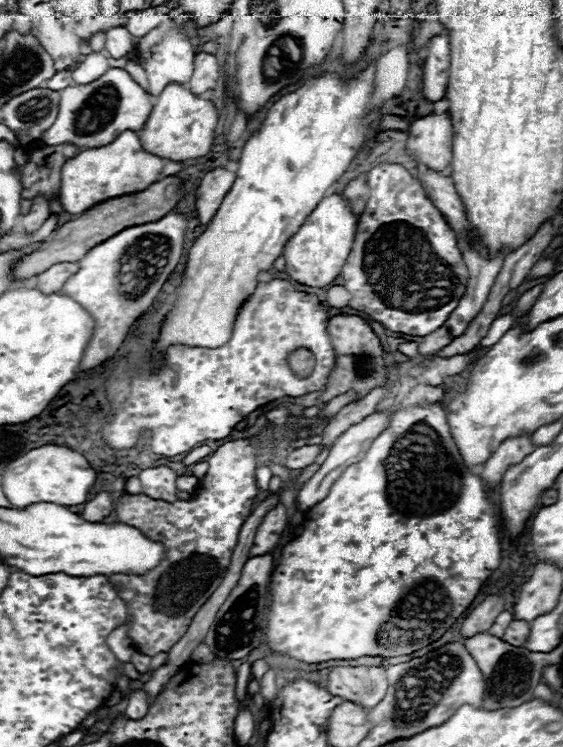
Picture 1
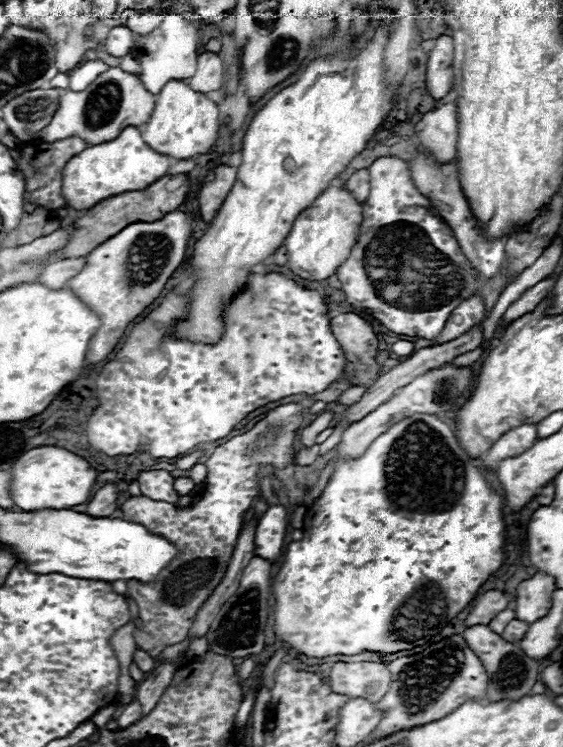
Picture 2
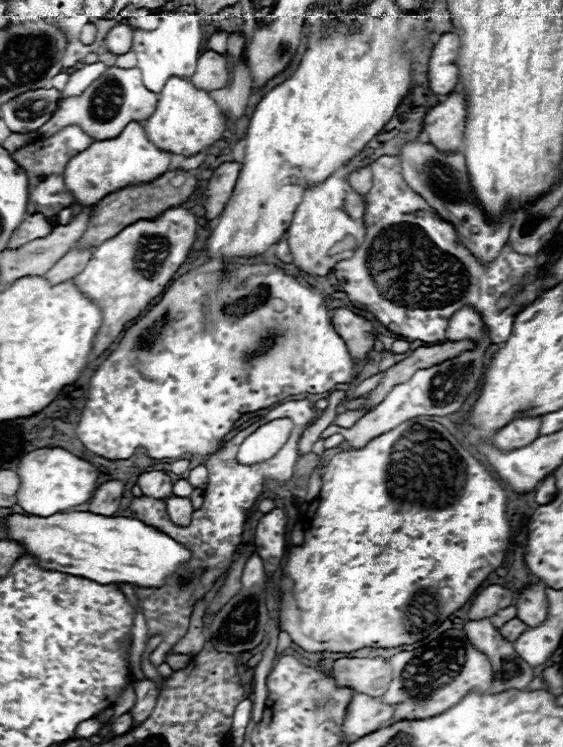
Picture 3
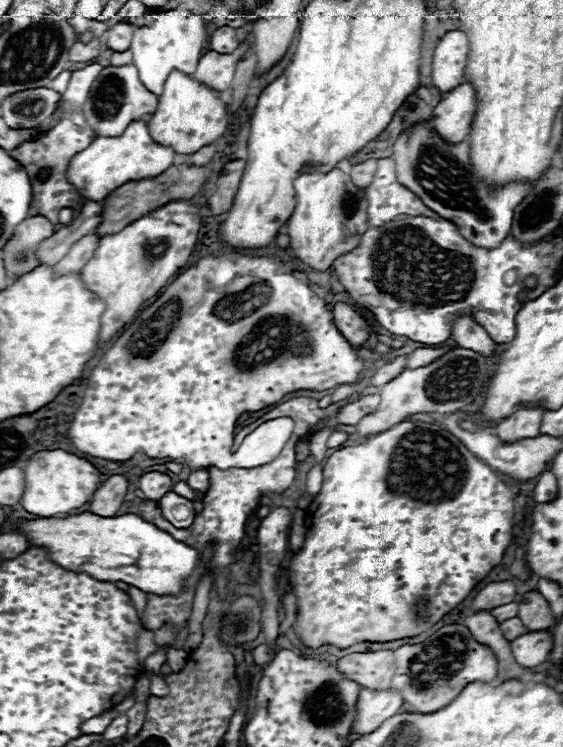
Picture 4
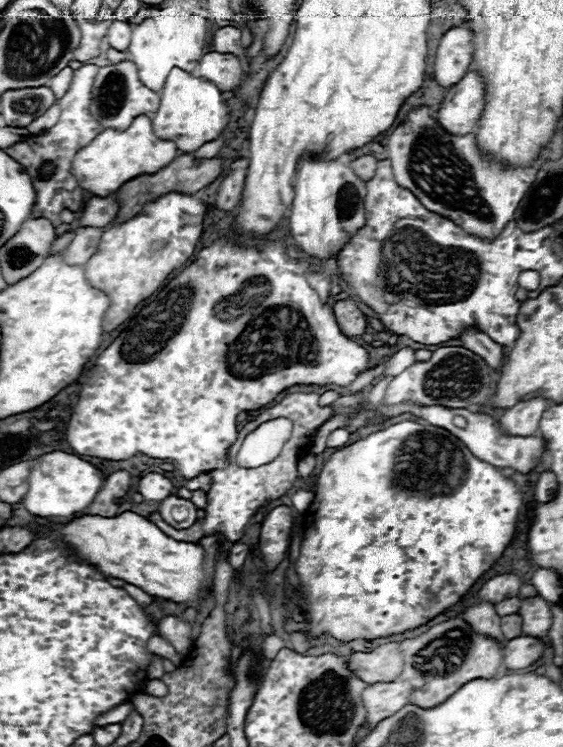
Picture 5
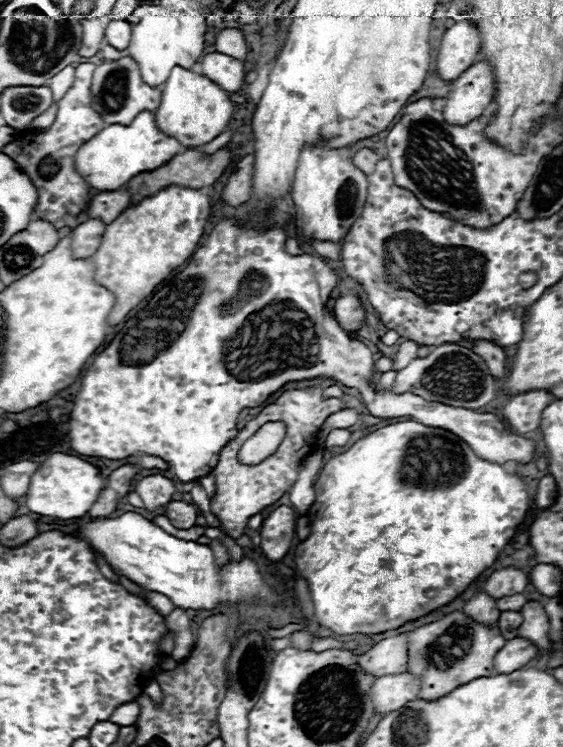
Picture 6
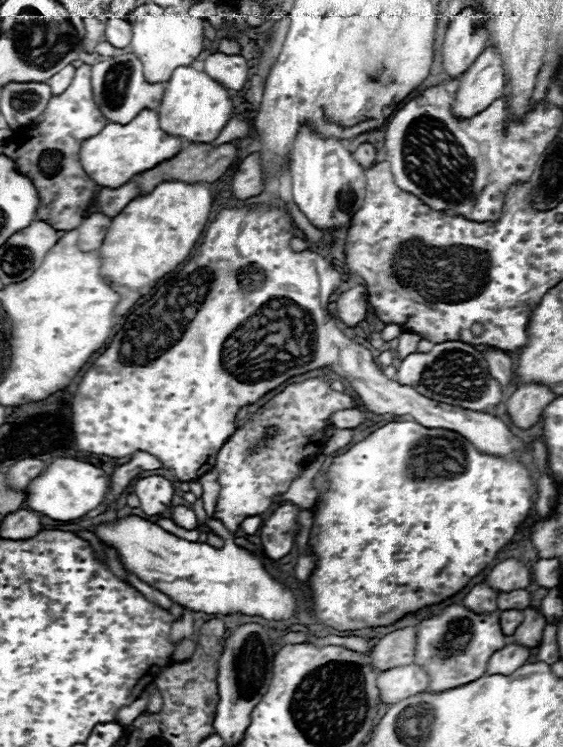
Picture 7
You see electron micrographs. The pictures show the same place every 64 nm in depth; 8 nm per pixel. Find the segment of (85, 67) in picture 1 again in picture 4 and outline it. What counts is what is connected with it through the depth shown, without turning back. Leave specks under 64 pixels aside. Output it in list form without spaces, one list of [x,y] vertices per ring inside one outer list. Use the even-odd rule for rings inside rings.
[[[90,64],[82,70],[74,70],[72,78],[68,82],[68,88],[66,88],[66,92],[62,94],[62,100],[60,100],[64,104],[62,108],[66,108],[66,104],[68,106],[80,106],[86,100],[90,86],[98,78],[100,72],[102,72],[100,64]]]

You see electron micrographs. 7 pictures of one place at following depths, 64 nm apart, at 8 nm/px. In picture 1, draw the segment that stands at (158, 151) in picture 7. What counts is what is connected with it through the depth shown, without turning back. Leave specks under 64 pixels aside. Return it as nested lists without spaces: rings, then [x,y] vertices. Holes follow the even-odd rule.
[[[126,130],[114,142],[82,150],[78,156],[68,158],[60,170],[60,202],[68,214],[82,214],[86,208],[102,200],[110,200],[110,196],[124,196],[126,192],[140,192],[160,180],[162,168],[166,160],[158,158],[150,152],[142,150],[140,138],[136,132]]]

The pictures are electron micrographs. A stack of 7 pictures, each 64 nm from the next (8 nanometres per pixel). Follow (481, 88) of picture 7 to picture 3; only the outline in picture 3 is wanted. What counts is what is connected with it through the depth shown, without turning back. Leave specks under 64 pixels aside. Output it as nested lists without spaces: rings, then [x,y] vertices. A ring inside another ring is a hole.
[[[450,94],[444,102],[434,106],[422,124],[428,142],[440,152],[458,152],[462,146],[466,122],[466,104],[462,94]]]

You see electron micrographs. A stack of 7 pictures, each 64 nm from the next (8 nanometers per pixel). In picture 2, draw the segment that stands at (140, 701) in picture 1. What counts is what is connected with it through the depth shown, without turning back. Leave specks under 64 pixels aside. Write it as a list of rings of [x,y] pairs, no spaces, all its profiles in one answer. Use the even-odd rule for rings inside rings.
[[[132,700],[132,702],[124,708],[124,712],[120,714],[118,726],[120,726],[120,728],[128,728],[132,722],[136,722],[136,720],[140,720],[140,718],[142,718],[142,706],[140,706],[138,700]]]

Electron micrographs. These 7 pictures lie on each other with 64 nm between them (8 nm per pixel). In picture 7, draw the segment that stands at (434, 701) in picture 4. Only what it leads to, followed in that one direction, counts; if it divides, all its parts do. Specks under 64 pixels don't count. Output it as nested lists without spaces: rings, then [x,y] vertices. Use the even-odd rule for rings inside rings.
[[[452,604],[442,614],[418,624],[414,662],[422,666],[430,678],[426,692],[444,692],[484,676],[490,656],[506,644],[508,638],[500,628],[498,612],[474,614],[462,604]]]

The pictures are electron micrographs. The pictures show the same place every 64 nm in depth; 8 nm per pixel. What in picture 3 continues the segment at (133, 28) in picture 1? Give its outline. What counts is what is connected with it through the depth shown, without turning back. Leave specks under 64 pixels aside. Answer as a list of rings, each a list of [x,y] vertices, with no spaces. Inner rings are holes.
[[[128,6],[124,8],[118,16],[116,16],[116,22],[120,24],[130,24],[132,28],[140,28],[140,30],[152,30],[156,28],[156,24],[159,24],[159,18],[150,14],[148,10],[138,10],[134,6]]]

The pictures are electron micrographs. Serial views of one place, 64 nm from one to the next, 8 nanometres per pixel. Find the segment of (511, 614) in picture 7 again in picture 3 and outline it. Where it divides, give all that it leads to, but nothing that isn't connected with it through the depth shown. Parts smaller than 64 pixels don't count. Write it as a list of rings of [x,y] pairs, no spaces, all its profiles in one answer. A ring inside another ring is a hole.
[[[514,618],[514,620],[506,622],[506,624],[500,628],[500,634],[502,634],[506,640],[514,642],[514,640],[518,640],[518,636],[520,636],[522,632],[526,632],[526,630],[528,630],[528,626],[526,626],[522,620]]]

